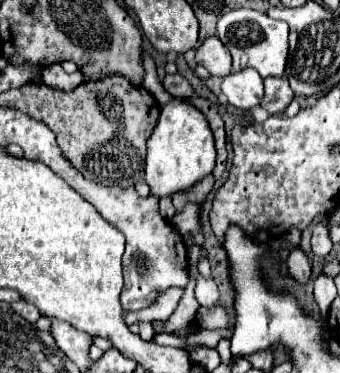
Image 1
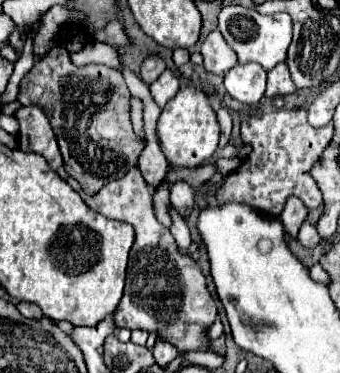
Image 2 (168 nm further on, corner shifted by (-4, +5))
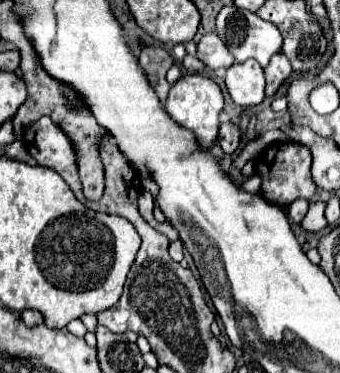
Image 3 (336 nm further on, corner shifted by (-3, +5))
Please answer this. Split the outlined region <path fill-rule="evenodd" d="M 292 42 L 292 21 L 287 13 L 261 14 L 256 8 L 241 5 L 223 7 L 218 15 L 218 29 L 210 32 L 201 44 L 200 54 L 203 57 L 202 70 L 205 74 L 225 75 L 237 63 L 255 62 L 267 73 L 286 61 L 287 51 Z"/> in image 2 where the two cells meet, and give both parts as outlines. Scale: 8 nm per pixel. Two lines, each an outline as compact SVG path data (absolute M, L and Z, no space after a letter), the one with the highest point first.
M228 5L219 12L218 29L230 49L237 54L238 63L255 62L269 73L277 64L286 61L287 51L292 42L292 21L287 13L264 15L256 8Z
M219 29L210 32L200 48L200 54L203 57L201 68L207 70L205 74L225 75L238 63L237 54L227 45Z

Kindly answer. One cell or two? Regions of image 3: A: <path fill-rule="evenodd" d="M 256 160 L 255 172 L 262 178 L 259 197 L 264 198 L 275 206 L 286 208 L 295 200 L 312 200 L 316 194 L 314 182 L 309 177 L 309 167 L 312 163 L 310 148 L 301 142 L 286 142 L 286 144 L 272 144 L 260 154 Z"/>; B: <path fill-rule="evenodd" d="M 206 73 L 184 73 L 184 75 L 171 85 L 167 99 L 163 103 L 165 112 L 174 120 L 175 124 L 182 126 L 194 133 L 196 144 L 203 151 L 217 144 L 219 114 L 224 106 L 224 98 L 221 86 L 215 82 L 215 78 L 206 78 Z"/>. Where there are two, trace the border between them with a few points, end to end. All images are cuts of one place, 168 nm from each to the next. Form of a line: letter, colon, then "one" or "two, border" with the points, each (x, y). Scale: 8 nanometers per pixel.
A: one
B: one

